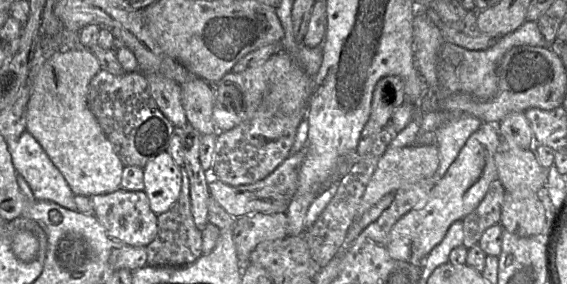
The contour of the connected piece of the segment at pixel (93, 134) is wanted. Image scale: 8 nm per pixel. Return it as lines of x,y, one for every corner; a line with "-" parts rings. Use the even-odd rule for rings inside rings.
89,48
58,51
40,68
28,102
27,131
39,142
78,196
108,194
121,188
124,165
87,103
89,83
100,69
97,57

